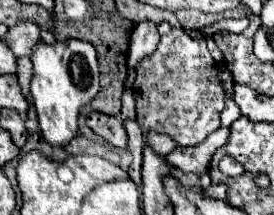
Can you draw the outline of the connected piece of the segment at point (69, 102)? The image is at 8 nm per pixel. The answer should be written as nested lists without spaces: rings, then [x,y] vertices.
[[[82,40],[56,42],[54,46],[46,46],[44,42],[40,42],[38,48],[34,50],[34,56],[30,58],[34,64],[30,96],[38,112],[42,138],[50,146],[66,148],[66,144],[80,134],[78,116],[82,106],[90,104],[100,88],[96,50],[90,42],[82,42]]]

